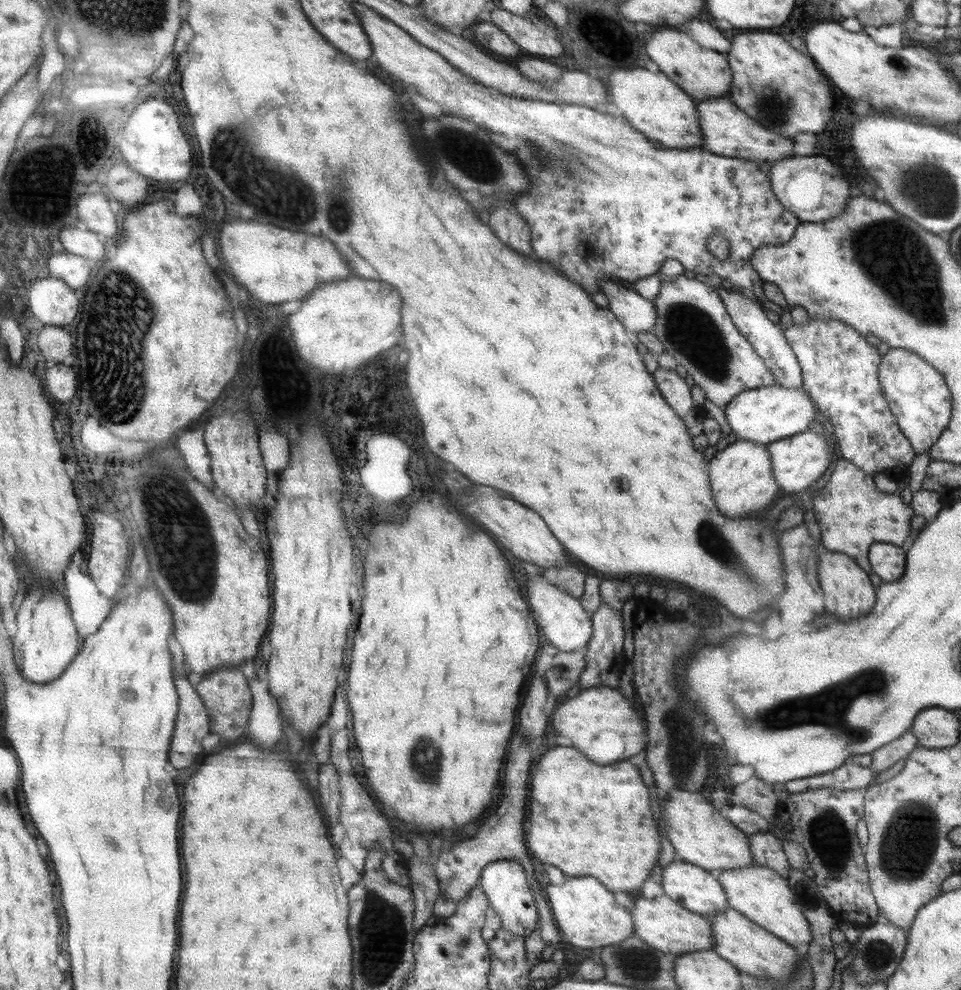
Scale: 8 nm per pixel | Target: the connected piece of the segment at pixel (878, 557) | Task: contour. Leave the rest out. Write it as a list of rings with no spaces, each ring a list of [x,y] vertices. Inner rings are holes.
[[[873,544],[869,548],[869,564],[881,582],[895,582],[905,572],[907,552],[893,544]]]

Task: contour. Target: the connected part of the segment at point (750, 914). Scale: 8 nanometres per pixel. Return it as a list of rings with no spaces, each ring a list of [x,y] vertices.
[[[747,866],[747,868],[735,868],[735,870],[725,870],[719,876],[719,886],[723,886],[723,892],[727,896],[729,908],[741,912],[745,918],[755,922],[757,926],[765,928],[767,932],[775,934],[779,940],[787,942],[795,950],[803,950],[811,944],[813,934],[811,934],[811,924],[807,922],[803,908],[799,908],[795,894],[791,892],[793,888],[783,880],[775,870],[765,868],[765,866]]]

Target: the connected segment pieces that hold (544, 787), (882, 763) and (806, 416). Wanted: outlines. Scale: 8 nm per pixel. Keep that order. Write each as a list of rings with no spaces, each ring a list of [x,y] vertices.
[[[573,746],[553,748],[551,752],[547,752],[543,756],[539,766],[533,770],[529,822],[527,824],[531,824],[527,828],[527,842],[529,842],[531,852],[537,856],[537,864],[553,864],[569,876],[595,876],[611,892],[625,892],[627,894],[627,892],[633,892],[633,890],[641,890],[643,884],[647,882],[647,878],[651,878],[651,874],[655,870],[655,862],[657,862],[657,856],[659,856],[659,832],[657,832],[657,822],[655,822],[655,814],[653,814],[653,806],[651,806],[651,792],[649,792],[649,786],[643,782],[641,770],[635,764],[631,764],[629,760],[609,764],[609,766],[599,766],[593,760],[589,760],[581,750],[577,750]]]
[[[905,732],[903,736],[899,736],[895,742],[889,742],[889,744],[885,744],[885,746],[881,746],[881,748],[877,748],[873,754],[871,754],[871,758],[873,758],[873,762],[871,762],[871,770],[873,772],[881,772],[881,770],[887,770],[887,768],[891,768],[897,760],[901,760],[901,758],[907,758],[915,748],[919,746],[919,742],[917,742],[917,738],[913,736],[913,732]]]
[[[779,384],[763,386],[757,390],[739,392],[723,410],[725,418],[731,426],[731,432],[737,434],[739,440],[759,442],[759,444],[771,444],[783,438],[791,438],[799,432],[805,432],[811,428],[815,418],[819,416],[819,408],[811,396],[807,396],[805,388],[785,388]]]

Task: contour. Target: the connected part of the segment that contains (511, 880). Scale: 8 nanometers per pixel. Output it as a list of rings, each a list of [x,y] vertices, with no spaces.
[[[519,860],[491,862],[483,872],[481,888],[491,898],[493,910],[499,914],[503,928],[507,928],[509,932],[527,938],[537,928],[537,924],[541,924],[541,918],[539,918],[541,912],[539,912],[537,896],[533,896],[529,882],[527,882],[527,872]]]

